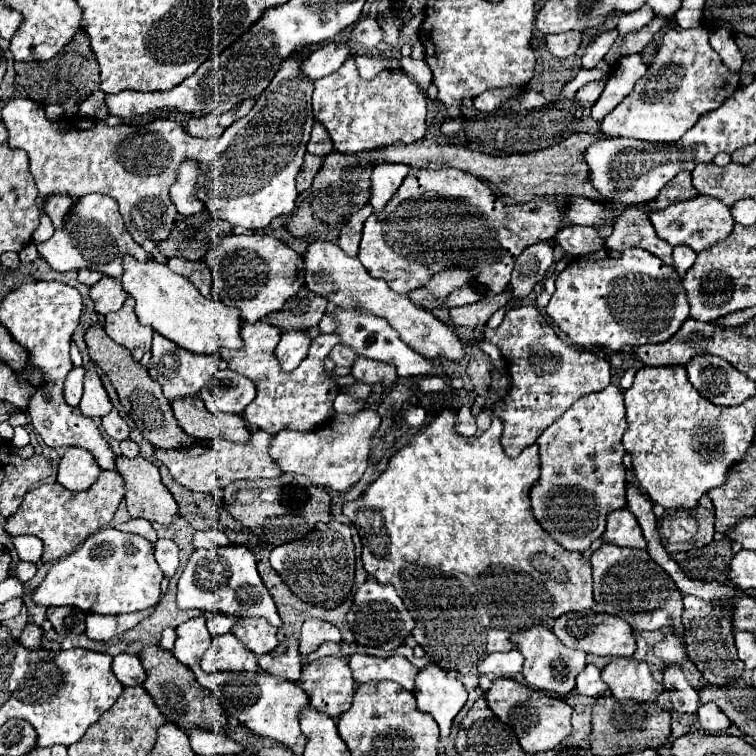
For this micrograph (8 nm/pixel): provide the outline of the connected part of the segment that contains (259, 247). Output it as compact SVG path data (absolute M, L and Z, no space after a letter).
M230 235L214 243L206 255L212 269L214 299L226 307L236 307L246 323L256 323L266 315L280 311L284 303L304 287L302 257L270 235Z

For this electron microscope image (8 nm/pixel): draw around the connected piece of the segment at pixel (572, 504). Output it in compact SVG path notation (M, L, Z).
M610 383L604 391L580 397L574 407L556 419L536 441L540 447L542 475L530 491L532 511L544 531L548 531L548 535L570 551L588 551L592 541L604 533L608 513L626 505L626 467L622 465L622 435L626 433L626 427L628 421L622 391Z

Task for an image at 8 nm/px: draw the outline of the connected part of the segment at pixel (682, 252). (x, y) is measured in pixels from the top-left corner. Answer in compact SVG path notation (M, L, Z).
M678 245L674 247L674 253L672 253L672 259L674 259L674 269L684 275L692 265L694 265L694 259L696 259L696 253L690 249L690 247L684 247L684 245Z

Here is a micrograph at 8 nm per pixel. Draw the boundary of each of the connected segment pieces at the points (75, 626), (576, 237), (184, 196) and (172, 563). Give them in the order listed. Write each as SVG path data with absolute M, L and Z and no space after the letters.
M48 607L48 621L54 625L56 633L84 633L86 613L78 607Z
M566 225L564 229L558 231L556 241L572 257L590 255L590 253L600 251L604 247L604 239L591 226Z
M192 161L182 163L180 171L178 171L178 179L170 187L170 197L180 215L196 215L204 209L204 205L196 199L196 191L194 191L198 173L200 171L198 171L196 163L192 163Z
M158 539L154 543L154 557L166 577L172 577L178 569L178 547L170 539Z

